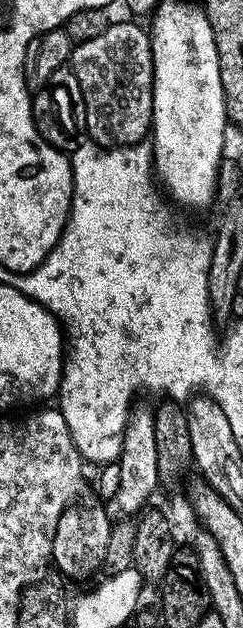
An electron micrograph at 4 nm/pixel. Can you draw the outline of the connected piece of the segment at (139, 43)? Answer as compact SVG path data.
M130 21L134 23L118 23L111 22L108 29L104 29L104 33L100 33L100 37L92 37L92 41L84 41L83 43L74 43L70 53L70 68L76 73L76 77L80 81L80 89L84 97L84 105L86 113L84 122L86 122L86 131L91 140L97 143L99 147L131 147L134 143L143 142L151 134L152 124L154 121L154 66L152 65L152 45L150 44L150 32L145 26L141 27L141 22Z

